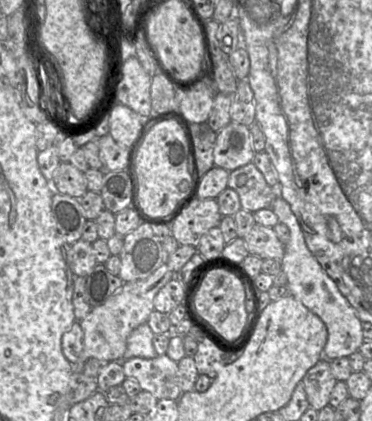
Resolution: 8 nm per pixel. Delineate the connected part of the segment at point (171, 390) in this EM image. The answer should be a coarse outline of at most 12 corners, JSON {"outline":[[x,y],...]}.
{"outline":[[166,354],[122,363],[126,378],[158,400],[178,400],[178,362]]}

